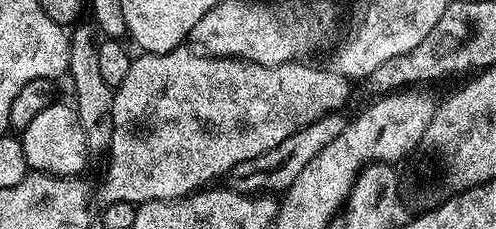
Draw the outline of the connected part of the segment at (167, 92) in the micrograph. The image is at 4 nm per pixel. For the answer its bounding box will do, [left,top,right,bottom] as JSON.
[107,46,350,204]

